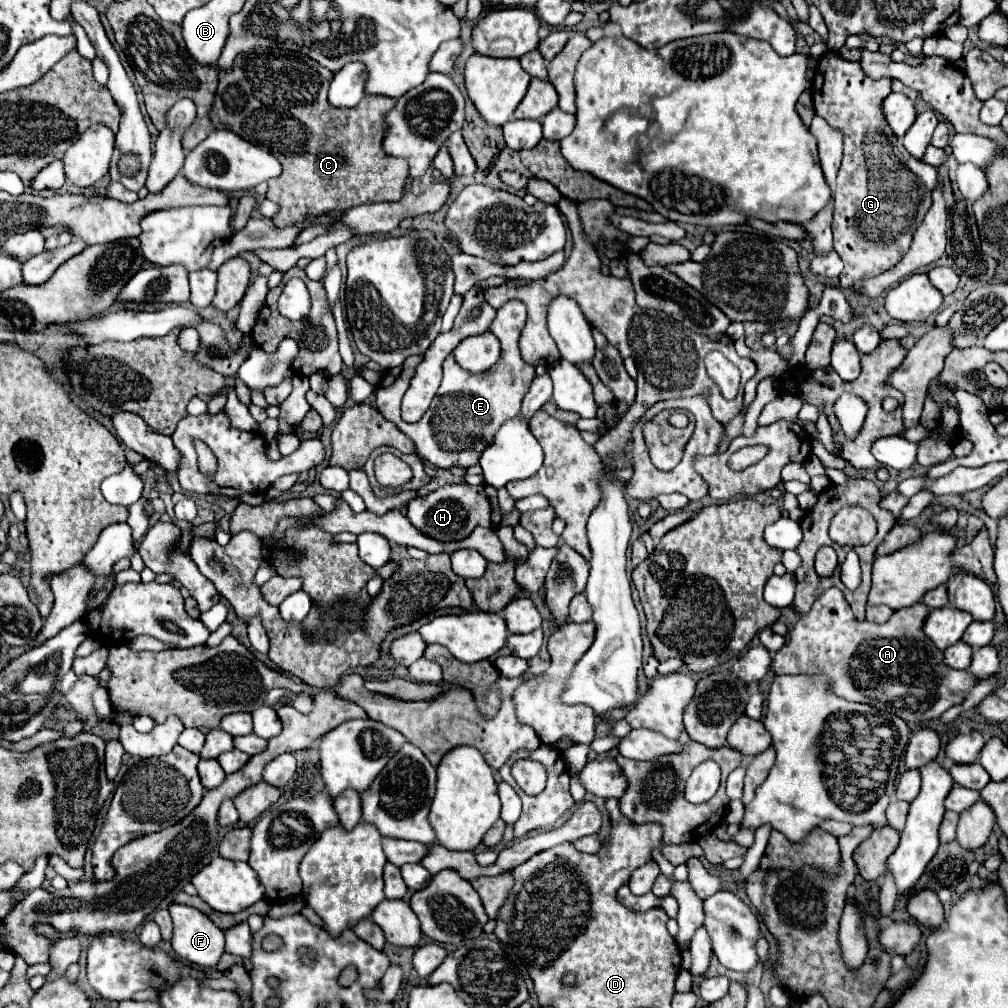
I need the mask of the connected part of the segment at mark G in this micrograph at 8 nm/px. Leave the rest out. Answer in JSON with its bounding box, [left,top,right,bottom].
[811,52,937,290]

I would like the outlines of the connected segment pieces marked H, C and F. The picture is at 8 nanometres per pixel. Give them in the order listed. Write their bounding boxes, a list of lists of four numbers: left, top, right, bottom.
[[407,484,501,542],[209,48,409,228],[169,904,225,966]]

